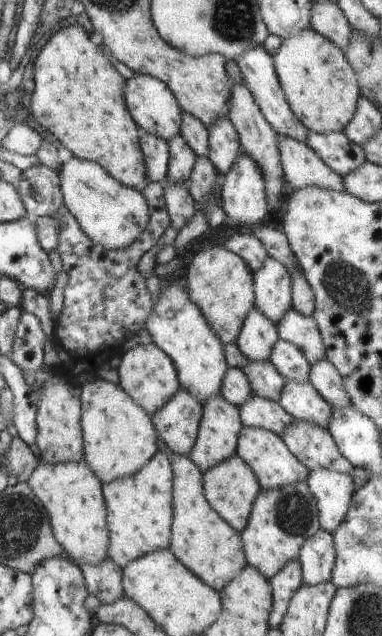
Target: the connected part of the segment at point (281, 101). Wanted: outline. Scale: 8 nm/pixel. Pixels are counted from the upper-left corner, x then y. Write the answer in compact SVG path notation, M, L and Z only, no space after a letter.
M263 46L253 47L253 49L245 51L245 53L237 59L236 63L239 69L241 69L241 73L243 73L243 79L245 80L247 89L249 89L249 93L253 95L257 107L259 107L261 113L263 113L263 117L267 119L269 125L275 129L275 133L285 138L297 139L297 141L301 141L301 143L307 143L309 131L303 123L299 121L299 118L295 117L295 114L291 111L285 99L285 94L281 89L281 84L274 68L272 55L267 53Z

